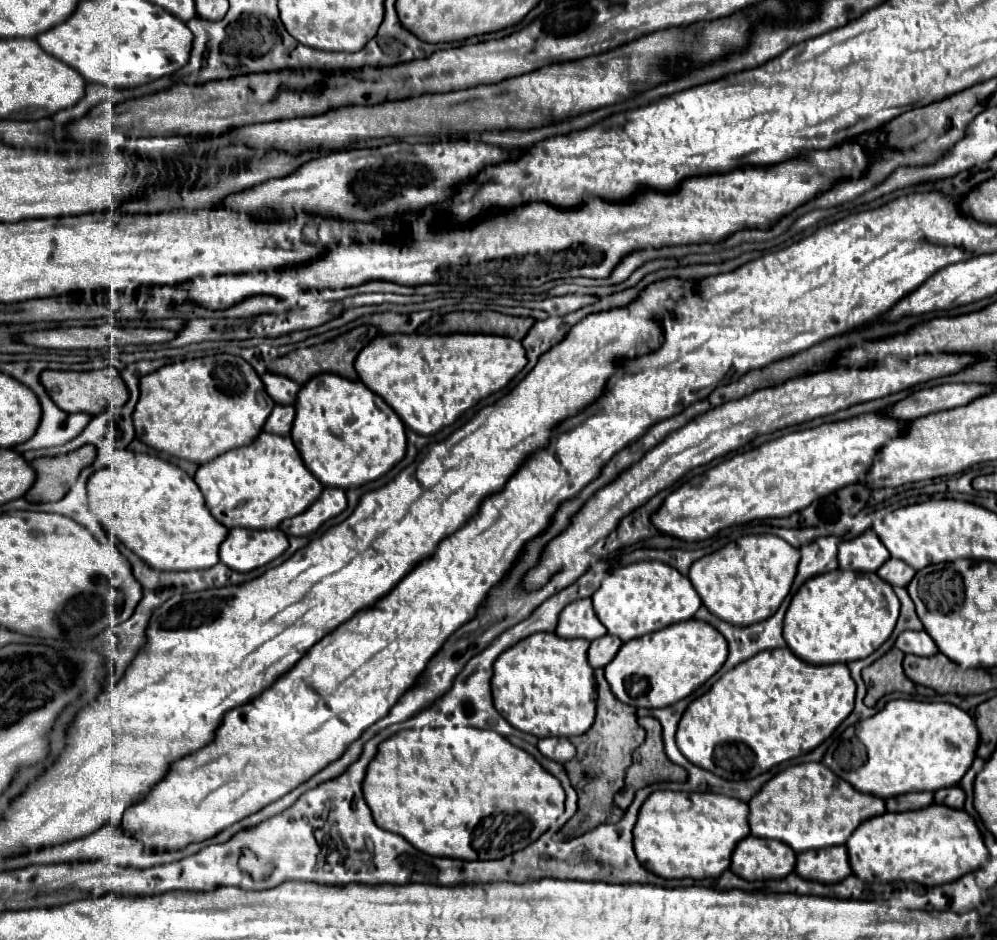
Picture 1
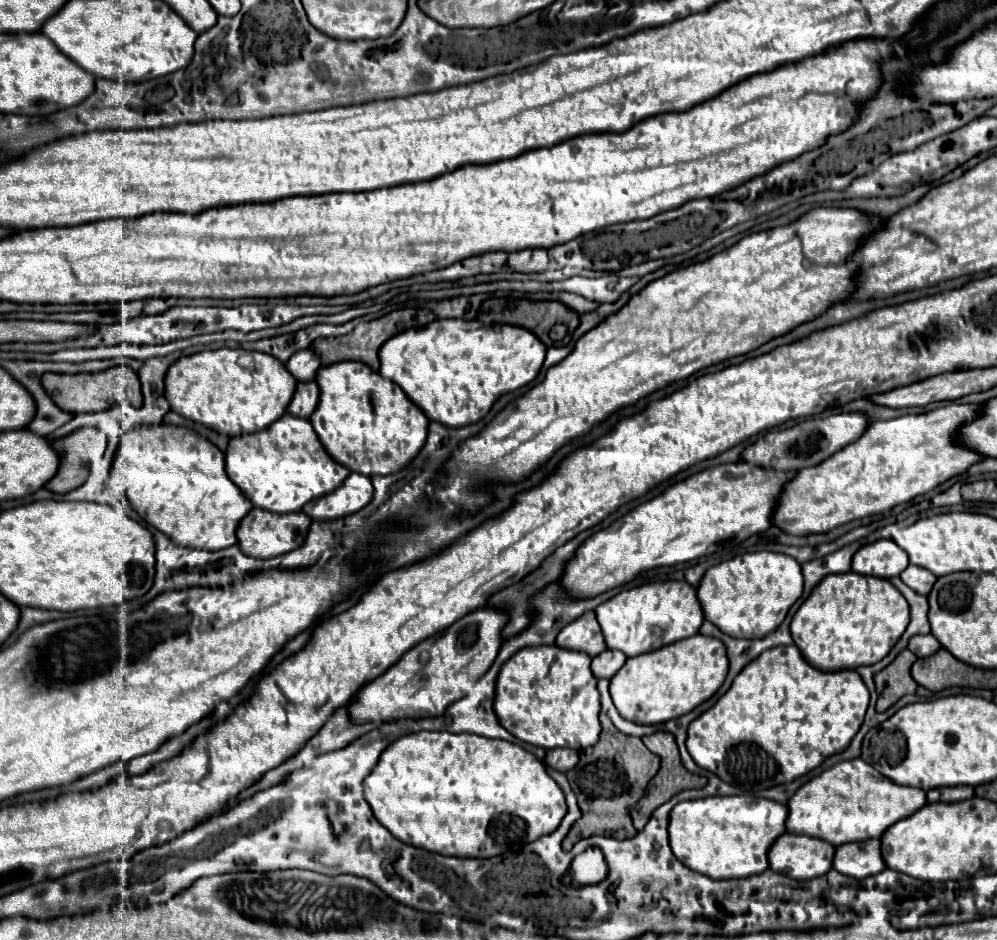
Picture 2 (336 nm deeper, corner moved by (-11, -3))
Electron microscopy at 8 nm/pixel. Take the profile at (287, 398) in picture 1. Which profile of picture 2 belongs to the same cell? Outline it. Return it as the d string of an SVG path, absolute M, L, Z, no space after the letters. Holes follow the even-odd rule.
M312 348L296 352L296 354L286 362L288 372L292 372L292 376L294 376L296 380L300 380L300 382L314 380L320 366L322 366L322 364L320 364L320 356L316 356L316 352L312 352Z

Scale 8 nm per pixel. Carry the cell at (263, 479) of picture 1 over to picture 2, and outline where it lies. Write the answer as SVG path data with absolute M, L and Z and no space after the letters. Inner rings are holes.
M284 414L264 432L232 438L226 450L226 470L256 508L280 514L298 512L312 498L334 492L350 474L326 452L310 420L292 414Z

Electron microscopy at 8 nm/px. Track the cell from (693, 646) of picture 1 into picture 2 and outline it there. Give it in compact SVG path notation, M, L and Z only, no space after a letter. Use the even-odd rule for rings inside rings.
M690 636L666 648L628 658L624 668L610 680L610 696L620 716L634 724L664 724L680 718L706 702L728 674L724 644L712 636Z

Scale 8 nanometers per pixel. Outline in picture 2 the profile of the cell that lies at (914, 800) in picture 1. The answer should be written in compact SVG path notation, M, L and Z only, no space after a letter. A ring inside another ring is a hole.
M940 788L940 800L954 802L954 800L966 800L974 796L974 788Z

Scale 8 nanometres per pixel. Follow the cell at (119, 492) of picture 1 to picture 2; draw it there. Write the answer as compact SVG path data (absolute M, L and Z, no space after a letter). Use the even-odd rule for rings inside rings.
M156 424L156 426L138 426L126 432L122 436L120 450L114 458L114 470L124 476L128 500L132 502L140 518L156 526L160 532L164 532L180 546L198 550L218 550L232 546L236 542L236 528L240 520L252 508L252 502L228 478L224 452L198 432L184 426Z

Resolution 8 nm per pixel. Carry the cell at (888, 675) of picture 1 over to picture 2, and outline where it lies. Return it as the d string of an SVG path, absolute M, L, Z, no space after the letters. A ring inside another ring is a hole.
M906 648L902 650L896 660L886 666L882 672L874 676L876 690L878 690L878 702L876 712L888 710L894 702L898 702L904 694L914 694L918 684L910 676L910 668L916 662L916 656Z

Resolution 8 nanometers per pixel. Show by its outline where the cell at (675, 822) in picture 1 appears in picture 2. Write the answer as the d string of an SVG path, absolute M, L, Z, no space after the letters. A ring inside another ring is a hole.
M710 796L702 800L688 800L676 804L670 814L670 846L676 858L694 872L710 878L748 878L768 870L768 850L774 840L786 832L786 818L788 808L784 804L758 796Z

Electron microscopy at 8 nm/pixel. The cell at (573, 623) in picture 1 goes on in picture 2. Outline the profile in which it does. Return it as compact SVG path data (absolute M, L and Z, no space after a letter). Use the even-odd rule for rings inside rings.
M586 612L584 616L580 616L572 624L568 624L558 634L556 646L566 648L566 650L586 652L588 656L598 656L600 652L604 652L608 648L594 612Z

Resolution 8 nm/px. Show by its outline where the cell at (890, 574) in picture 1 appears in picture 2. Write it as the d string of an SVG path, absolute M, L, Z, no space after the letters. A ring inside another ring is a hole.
M908 566L902 574L900 574L902 582L906 586L910 586L914 592L918 594L928 594L936 582L936 576L920 566Z

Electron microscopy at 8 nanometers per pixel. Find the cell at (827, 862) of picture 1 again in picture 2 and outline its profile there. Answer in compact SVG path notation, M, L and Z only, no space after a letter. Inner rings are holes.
M866 840L860 844L842 844L840 848L836 848L834 870L838 870L840 874L862 880L862 878L880 874L884 868L886 864L880 852L880 840Z

